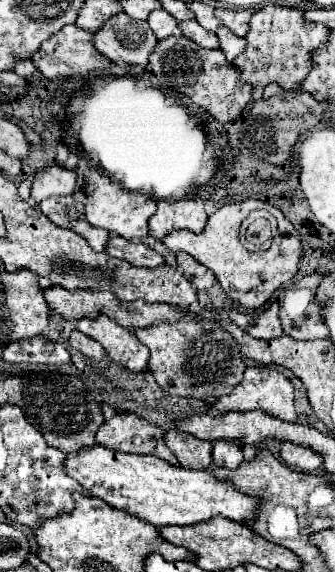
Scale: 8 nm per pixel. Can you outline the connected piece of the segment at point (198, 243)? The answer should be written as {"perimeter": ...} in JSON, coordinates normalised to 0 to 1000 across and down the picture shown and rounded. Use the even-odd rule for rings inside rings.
{"perimeter":[[[731,350],[719,357],[678,357],[624,378],[618,395],[600,409],[576,409],[564,402],[516,402],[487,420],[487,427],[516,441],[546,437],[546,441],[582,448],[606,465],[618,465],[642,479],[648,493],[666,500],[678,517],[731,538],[779,538],[821,507],[851,500],[893,476],[893,458],[904,448],[899,413],[881,402],[881,395],[845,378],[839,367],[827,367],[821,360],[779,353],[779,350]],[[785,364],[797,364],[827,381],[827,406],[815,413],[803,437],[743,441],[713,423],[713,402],[719,402],[725,385],[755,367],[785,367]]]}

